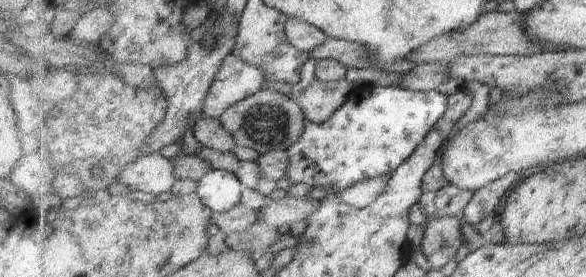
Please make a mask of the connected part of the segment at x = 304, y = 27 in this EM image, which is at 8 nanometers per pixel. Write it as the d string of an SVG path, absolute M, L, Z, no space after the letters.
M297 17L289 18L287 21L286 35L295 48L309 54L319 49L331 38L321 29Z

